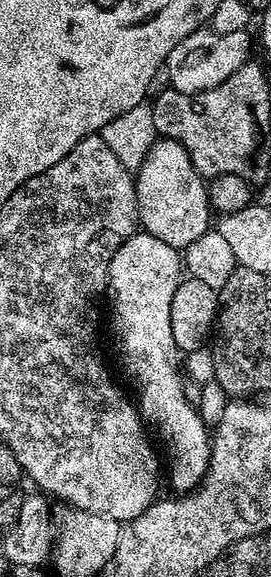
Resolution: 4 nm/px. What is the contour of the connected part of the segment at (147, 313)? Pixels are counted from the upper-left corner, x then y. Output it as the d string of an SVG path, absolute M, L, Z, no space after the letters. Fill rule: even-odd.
M141 230L128 237L110 259L108 292L111 297L114 295L114 332L122 347L122 364L126 367L127 374L134 376L134 384L138 387L136 403L143 421L150 426L155 424L159 438L166 443L166 452L171 456L170 484L178 494L193 492L205 478L206 468L210 465L212 439L211 429L200 418L197 407L185 398L186 384L180 375L180 351L172 338L169 303L183 279L183 257L179 249L168 246L168 242L160 242L160 238Z

